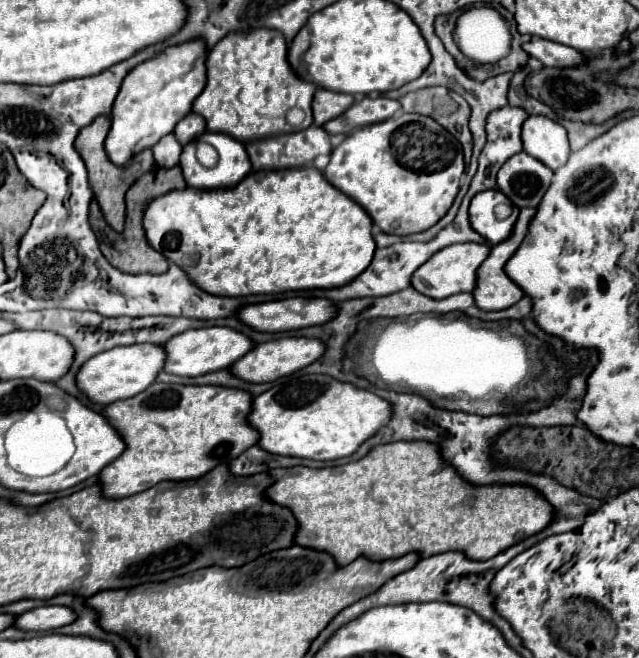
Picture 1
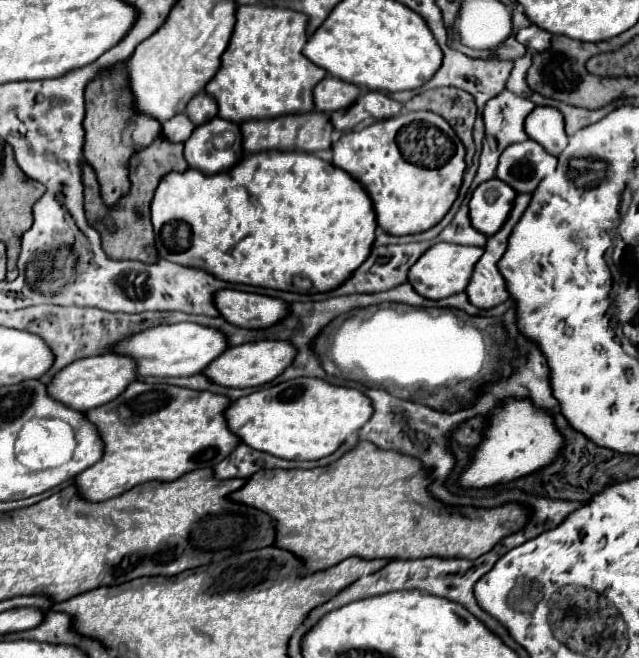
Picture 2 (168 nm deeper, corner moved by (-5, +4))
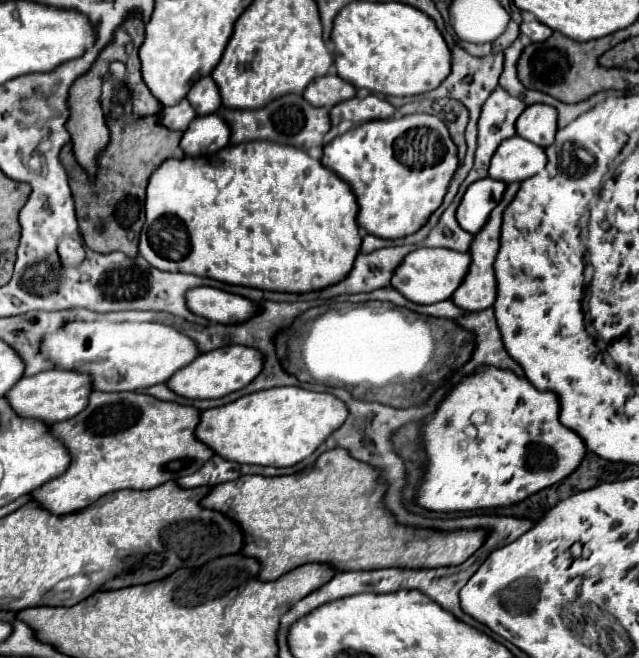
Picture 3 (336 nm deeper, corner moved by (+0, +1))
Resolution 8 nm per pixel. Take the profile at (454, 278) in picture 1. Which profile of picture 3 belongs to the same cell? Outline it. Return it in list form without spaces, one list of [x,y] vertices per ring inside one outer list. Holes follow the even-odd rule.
[[[416,248],[406,256],[406,260],[396,268],[392,286],[408,300],[416,304],[434,304],[448,300],[454,290],[462,284],[466,270],[470,268],[470,254],[458,254],[456,250],[442,250],[442,248]]]

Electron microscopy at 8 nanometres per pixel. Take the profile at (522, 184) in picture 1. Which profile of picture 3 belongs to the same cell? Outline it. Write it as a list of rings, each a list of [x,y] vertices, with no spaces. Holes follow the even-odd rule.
[[[514,136],[504,140],[498,150],[494,152],[492,164],[490,164],[490,178],[502,180],[506,184],[510,182],[524,182],[526,178],[532,178],[546,166],[546,154],[544,148]]]

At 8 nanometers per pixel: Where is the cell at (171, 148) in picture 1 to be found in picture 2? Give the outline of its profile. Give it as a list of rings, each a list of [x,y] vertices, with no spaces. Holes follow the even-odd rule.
[[[179,113],[163,123],[163,135],[167,135],[167,139],[171,139],[173,143],[187,141],[189,135],[193,133],[193,129],[195,129],[195,125],[189,121],[187,113]]]

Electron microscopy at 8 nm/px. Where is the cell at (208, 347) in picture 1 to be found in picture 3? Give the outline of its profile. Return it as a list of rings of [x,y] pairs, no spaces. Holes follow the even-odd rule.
[[[70,322],[60,330],[44,336],[42,352],[56,364],[56,368],[82,370],[90,374],[94,390],[102,392],[140,390],[160,382],[168,382],[180,368],[188,366],[200,356],[200,350],[190,336],[174,330],[172,326],[154,322]]]

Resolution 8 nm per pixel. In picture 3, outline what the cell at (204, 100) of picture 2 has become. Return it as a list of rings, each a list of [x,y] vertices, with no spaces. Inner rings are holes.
[[[210,76],[198,80],[190,92],[188,92],[188,102],[192,104],[192,108],[196,110],[198,116],[204,114],[214,114],[220,108],[220,92],[218,86],[214,84],[214,80]]]

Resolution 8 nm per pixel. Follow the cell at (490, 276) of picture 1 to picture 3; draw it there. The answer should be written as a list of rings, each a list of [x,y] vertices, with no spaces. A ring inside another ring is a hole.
[[[514,182],[514,184],[508,184],[506,186],[506,192],[504,192],[504,198],[502,202],[492,210],[490,214],[490,220],[486,222],[486,226],[474,236],[474,242],[470,246],[470,256],[472,256],[472,264],[470,264],[470,270],[464,278],[464,282],[458,286],[458,290],[452,294],[452,302],[466,310],[466,312],[478,312],[478,310],[486,310],[490,308],[494,302],[496,302],[496,276],[494,276],[494,260],[496,260],[496,254],[500,250],[500,226],[502,226],[502,214],[504,210],[508,208],[508,204],[514,200],[516,192],[520,190],[520,184]]]

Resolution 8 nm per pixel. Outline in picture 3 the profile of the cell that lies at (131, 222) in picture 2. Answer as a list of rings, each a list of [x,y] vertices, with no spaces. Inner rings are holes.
[[[126,106],[120,118],[108,118],[108,126],[112,132],[112,140],[98,158],[100,170],[94,180],[88,178],[84,168],[76,162],[70,144],[62,148],[60,162],[70,178],[76,216],[86,246],[100,254],[124,252],[128,258],[136,258],[138,234],[146,222],[144,200],[146,200],[148,180],[164,160],[184,156],[178,146],[182,132],[168,130],[162,124],[160,116],[146,116],[146,118],[132,120],[130,106]]]

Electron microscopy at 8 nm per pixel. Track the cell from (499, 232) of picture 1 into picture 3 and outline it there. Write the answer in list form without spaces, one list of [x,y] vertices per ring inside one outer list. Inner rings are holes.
[[[482,178],[470,184],[456,212],[458,224],[470,234],[478,234],[478,230],[486,224],[486,218],[490,218],[494,206],[502,200],[504,190],[506,184],[494,178]]]

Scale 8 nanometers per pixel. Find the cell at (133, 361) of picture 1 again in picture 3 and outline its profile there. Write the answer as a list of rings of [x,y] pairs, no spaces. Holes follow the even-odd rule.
[[[48,370],[30,378],[22,378],[8,394],[8,402],[10,406],[22,414],[22,416],[30,416],[30,418],[38,418],[46,424],[56,424],[68,418],[74,418],[76,414],[80,414],[86,406],[88,406],[88,398],[92,394],[92,378],[90,374],[84,372],[76,372],[76,370]]]

